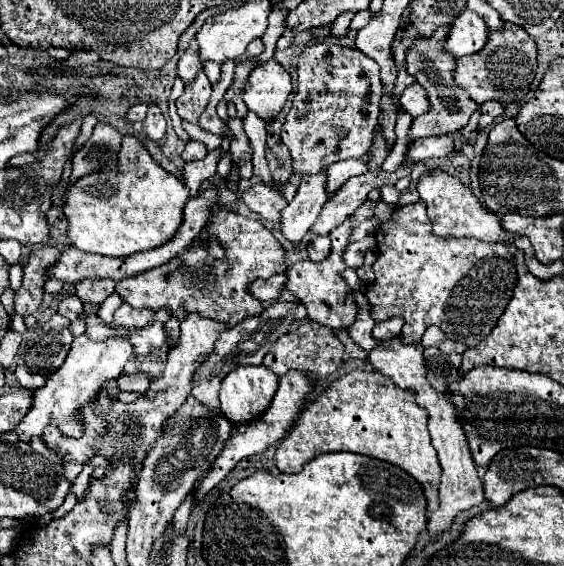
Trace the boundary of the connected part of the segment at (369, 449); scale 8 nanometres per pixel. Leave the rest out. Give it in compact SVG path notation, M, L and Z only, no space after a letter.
M354 369L332 381L326 391L304 409L290 435L278 443L274 463L282 473L298 473L310 459L322 453L352 451L376 457L414 475L426 491L428 511L436 511L440 463L426 429L428 413L416 405L414 399L414 391L400 389L392 379L386 379L386 375Z

